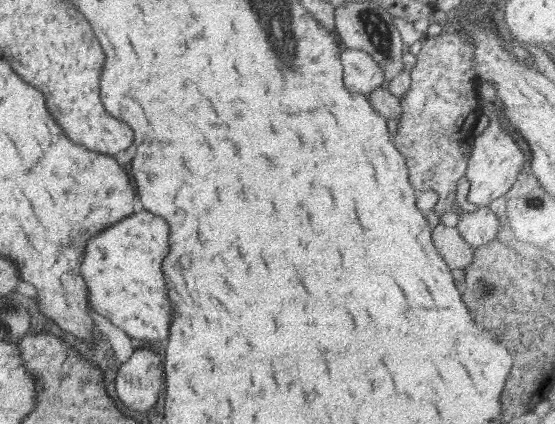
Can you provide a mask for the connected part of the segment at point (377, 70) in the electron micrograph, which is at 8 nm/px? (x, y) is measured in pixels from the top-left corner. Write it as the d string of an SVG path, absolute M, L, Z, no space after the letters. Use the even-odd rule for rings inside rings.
M343 48L343 85L353 93L368 96L385 80L385 72L365 50Z

